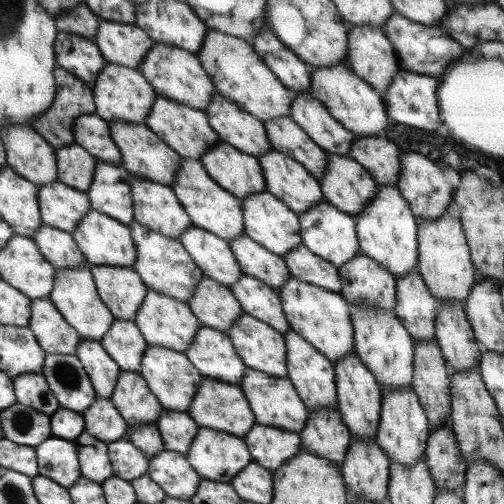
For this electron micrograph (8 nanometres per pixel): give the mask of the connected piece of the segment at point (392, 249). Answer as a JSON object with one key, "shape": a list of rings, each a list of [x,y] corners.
{"shape":[[[375,184],[375,192],[372,201],[354,217],[359,250],[397,279],[416,268],[418,222],[397,187]]]}

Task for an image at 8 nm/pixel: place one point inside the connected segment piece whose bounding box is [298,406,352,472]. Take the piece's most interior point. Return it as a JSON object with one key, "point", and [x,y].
{"point":[324,435]}

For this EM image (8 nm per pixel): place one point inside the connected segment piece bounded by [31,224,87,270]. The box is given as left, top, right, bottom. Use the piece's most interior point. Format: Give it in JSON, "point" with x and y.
{"point":[58,248]}

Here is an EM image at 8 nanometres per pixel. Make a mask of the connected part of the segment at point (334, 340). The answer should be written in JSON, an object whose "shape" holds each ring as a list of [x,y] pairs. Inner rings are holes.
{"shape":[[[290,276],[287,282],[276,290],[282,311],[290,330],[315,348],[329,362],[337,362],[354,350],[353,328],[351,328],[350,306],[337,292],[329,292]]]}

